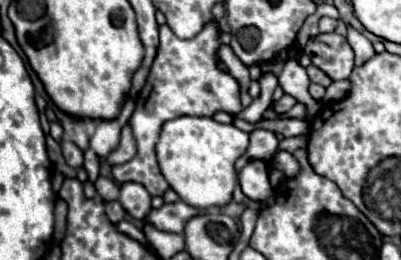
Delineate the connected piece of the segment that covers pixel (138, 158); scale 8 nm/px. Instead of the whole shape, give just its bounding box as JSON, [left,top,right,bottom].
[112,20,242,196]

